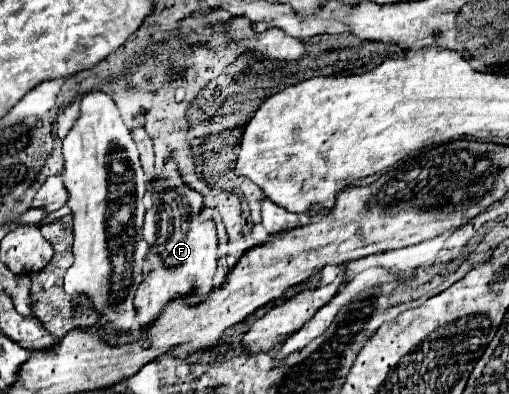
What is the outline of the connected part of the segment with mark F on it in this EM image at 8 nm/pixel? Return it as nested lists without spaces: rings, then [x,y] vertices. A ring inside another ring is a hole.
[[[173,154],[163,164],[163,176],[149,182],[147,192],[153,198],[159,198],[159,204],[157,208],[149,208],[143,220],[143,238],[147,238],[149,250],[147,260],[143,262],[143,284],[139,284],[135,296],[135,322],[141,328],[151,324],[167,300],[175,296],[187,296],[191,290],[195,290],[195,302],[203,300],[213,288],[213,274],[217,268],[215,222],[201,222],[203,194],[185,184]]]

